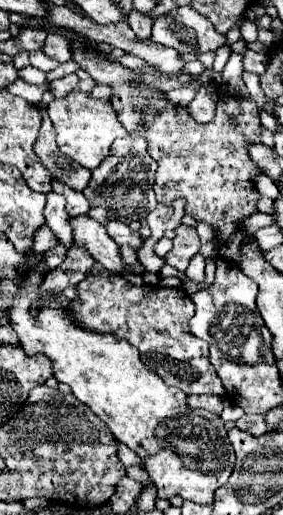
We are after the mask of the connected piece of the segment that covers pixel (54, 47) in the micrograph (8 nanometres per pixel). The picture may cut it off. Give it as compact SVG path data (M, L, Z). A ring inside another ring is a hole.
M50 32L42 50L48 56L52 56L56 62L68 62L72 58L72 44L60 32Z

